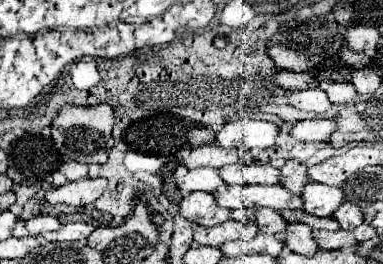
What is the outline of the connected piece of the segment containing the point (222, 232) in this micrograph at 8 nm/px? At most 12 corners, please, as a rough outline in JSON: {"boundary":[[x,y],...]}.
{"boundary":[[225,221],[197,227],[199,245],[221,247],[233,239],[253,239],[255,221]]}

